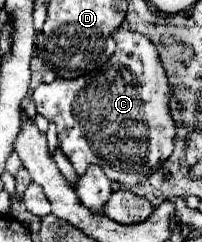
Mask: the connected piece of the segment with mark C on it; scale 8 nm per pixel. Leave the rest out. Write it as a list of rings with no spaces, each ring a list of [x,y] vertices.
[[[124,25],[114,31],[116,51],[106,61],[106,65],[92,77],[82,75],[76,79],[58,77],[52,83],[40,83],[32,99],[36,101],[38,113],[42,113],[48,121],[56,123],[58,141],[76,173],[84,173],[88,165],[96,163],[104,169],[110,181],[118,181],[122,185],[136,185],[146,181],[146,177],[156,171],[174,149],[174,121],[168,113],[168,77],[158,57],[156,45],[146,39],[146,35],[136,33]]]

